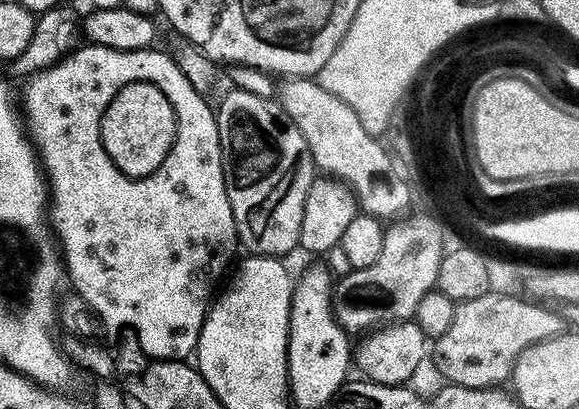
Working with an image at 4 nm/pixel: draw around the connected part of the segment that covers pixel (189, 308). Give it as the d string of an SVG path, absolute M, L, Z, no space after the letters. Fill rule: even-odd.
M81 45L69 52L69 54L51 64L47 68L35 72L24 80L25 88L19 91L19 103L23 108L23 123L27 128L27 134L43 164L44 174L47 176L47 191L51 196L51 202L47 207L47 218L53 228L54 236L60 246L62 256L67 268L67 279L72 290L81 295L89 310L101 322L102 328L108 331L121 331L124 327L130 327L133 335L137 338L137 343L141 346L141 351L150 360L155 359L180 359L192 356L197 350L197 342L201 336L201 326L205 324L205 317L209 313L209 308L218 290L217 282L221 279L221 274L225 270L230 270L234 262L233 250L239 247L238 232L236 229L235 216L232 213L231 201L228 200L227 189L224 181L224 165L221 161L221 145L219 129L217 128L217 117L214 108L205 104L206 96L192 87L191 82L179 71L172 57L164 50L146 49L144 51L120 51L110 47L98 47L96 45ZM148 80L153 83L160 83L161 87L168 92L170 99L177 105L177 113L181 116L181 134L178 135L176 146L171 153L167 153L166 160L153 170L150 175L145 175L142 179L128 179L119 168L113 164L111 156L105 152L105 147L101 144L101 118L105 114L110 114L111 108L116 104L123 85L130 81ZM81 127L89 130L89 135L81 139Z

